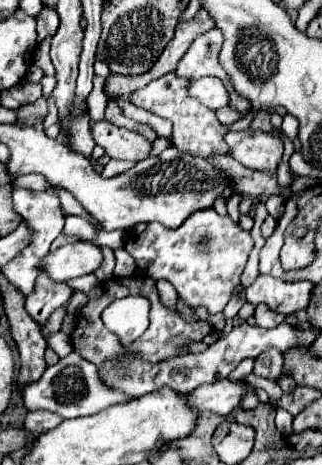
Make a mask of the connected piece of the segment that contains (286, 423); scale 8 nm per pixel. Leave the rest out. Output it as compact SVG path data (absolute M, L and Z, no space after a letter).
M276 407L275 425L284 437L288 437L292 433L292 415L288 415L284 409Z

